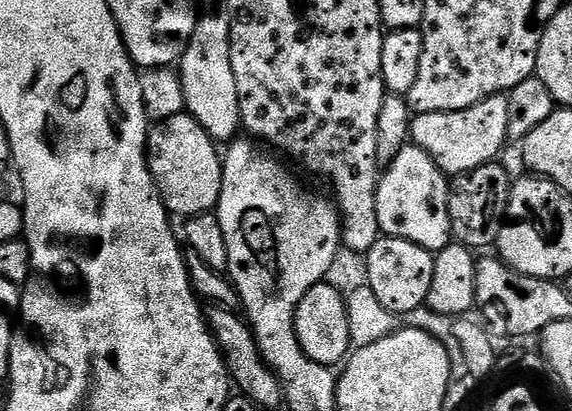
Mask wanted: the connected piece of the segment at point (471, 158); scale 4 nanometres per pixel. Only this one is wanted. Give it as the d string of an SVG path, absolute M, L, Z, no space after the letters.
M505 94L493 95L463 111L441 111L440 113L424 113L414 115L410 120L410 138L413 146L424 149L432 161L447 177L457 177L466 171L476 169L485 163L495 162L499 158L502 146L507 146L510 100Z

